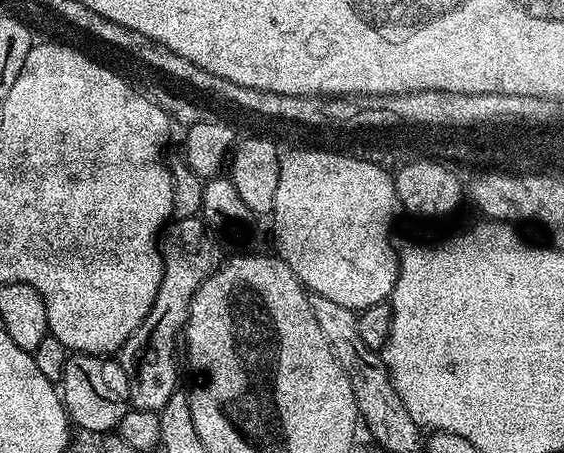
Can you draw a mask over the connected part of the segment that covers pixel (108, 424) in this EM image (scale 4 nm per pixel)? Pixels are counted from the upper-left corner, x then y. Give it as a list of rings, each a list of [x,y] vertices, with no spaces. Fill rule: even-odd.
[[[75,353],[68,356],[61,382],[61,396],[76,430],[107,435],[118,430],[131,405],[131,382],[126,368],[114,356]]]

